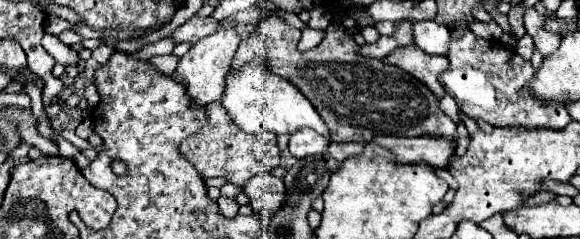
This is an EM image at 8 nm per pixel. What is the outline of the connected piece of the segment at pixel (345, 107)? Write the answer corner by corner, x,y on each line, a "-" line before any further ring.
265,17
259,31
239,45
231,71
241,71
245,63
251,63
257,57
263,59
273,73
279,73
283,79
293,83
313,103
337,143
367,143
373,135
431,135
457,141
457,125
439,109
439,99
433,91
401,67
361,55
353,35
345,33
345,29
331,23
325,39
305,53
297,49
299,39
301,31
285,23
281,17

